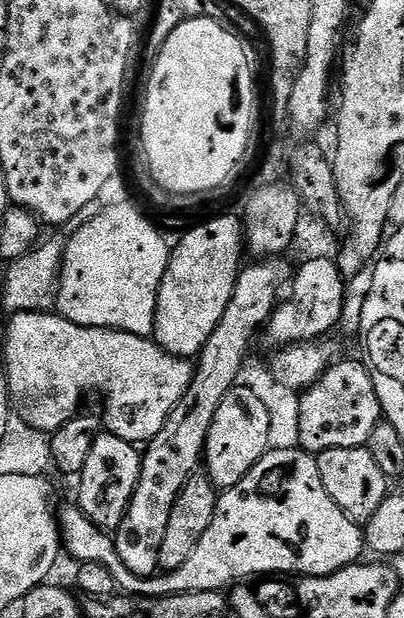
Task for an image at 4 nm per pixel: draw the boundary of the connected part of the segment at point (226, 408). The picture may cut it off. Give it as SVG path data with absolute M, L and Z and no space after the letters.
M237 385L222 397L222 405L218 405L218 413L214 413L214 425L210 425L210 433L206 437L203 466L212 484L218 489L227 489L238 485L254 465L273 446L272 415L264 404L264 399L256 391L245 385Z

